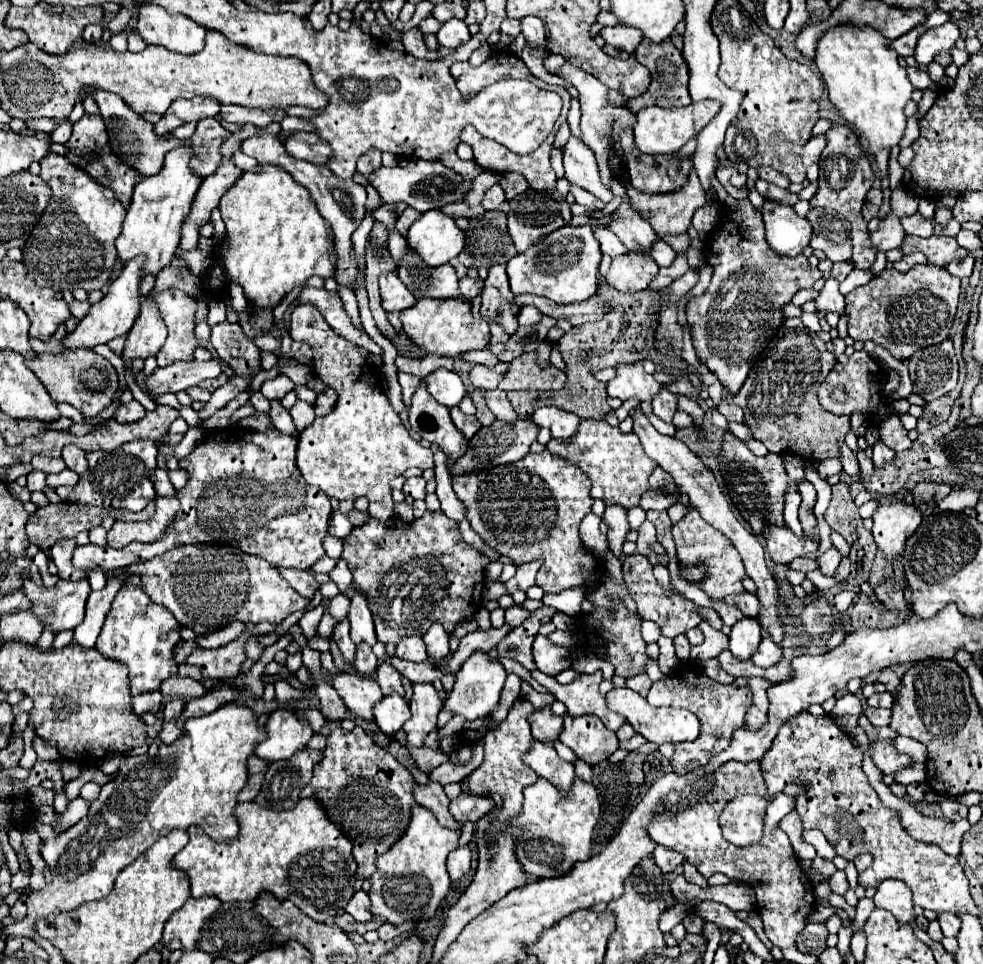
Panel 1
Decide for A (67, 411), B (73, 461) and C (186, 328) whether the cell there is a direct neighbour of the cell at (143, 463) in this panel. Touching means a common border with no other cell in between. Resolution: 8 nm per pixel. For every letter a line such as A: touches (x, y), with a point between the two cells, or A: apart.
A: apart
B: touches (88, 467)
C: apart

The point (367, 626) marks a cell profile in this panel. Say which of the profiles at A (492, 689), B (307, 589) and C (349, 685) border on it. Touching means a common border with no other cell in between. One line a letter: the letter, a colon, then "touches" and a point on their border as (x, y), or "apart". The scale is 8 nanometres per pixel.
A: apart
B: apart
C: apart

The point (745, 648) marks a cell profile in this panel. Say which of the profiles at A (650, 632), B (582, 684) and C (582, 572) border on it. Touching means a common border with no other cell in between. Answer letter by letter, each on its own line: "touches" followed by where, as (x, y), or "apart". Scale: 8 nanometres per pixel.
A: apart
B: apart
C: apart

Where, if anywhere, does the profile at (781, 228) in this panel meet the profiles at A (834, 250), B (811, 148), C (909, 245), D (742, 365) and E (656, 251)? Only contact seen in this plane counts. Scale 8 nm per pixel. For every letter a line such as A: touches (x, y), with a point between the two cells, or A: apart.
A: touches (811, 227)
B: apart
C: apart
D: touches (767, 242)
E: apart

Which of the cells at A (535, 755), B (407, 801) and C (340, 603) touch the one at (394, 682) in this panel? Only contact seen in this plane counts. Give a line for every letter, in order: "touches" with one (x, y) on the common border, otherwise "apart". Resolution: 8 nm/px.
A: apart
B: apart
C: apart

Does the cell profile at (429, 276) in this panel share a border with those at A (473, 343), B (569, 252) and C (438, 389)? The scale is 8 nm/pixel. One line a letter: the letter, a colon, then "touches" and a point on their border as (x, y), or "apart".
A: touches (444, 299)
B: apart
C: apart

